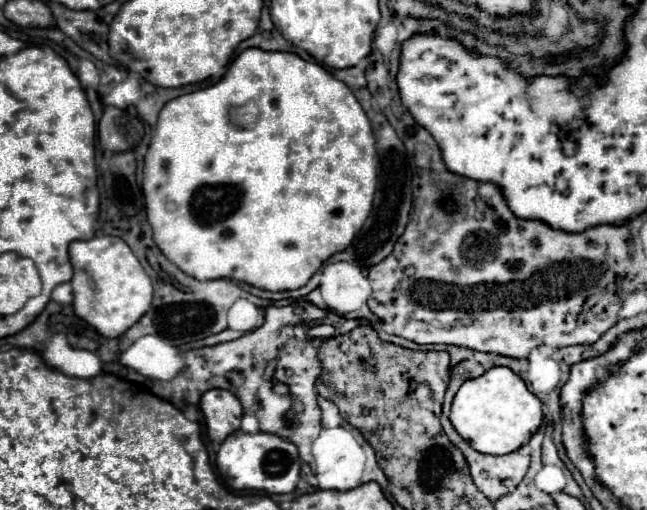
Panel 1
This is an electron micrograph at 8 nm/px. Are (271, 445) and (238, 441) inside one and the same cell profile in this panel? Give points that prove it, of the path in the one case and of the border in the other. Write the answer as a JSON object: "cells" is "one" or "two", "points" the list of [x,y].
{"cells":"one","points":[[253,440]]}

